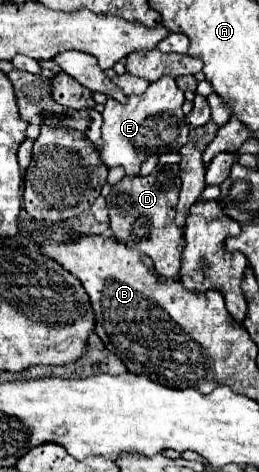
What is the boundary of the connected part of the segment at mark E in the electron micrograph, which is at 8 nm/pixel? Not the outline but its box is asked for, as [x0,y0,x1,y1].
[98,77,188,177]

